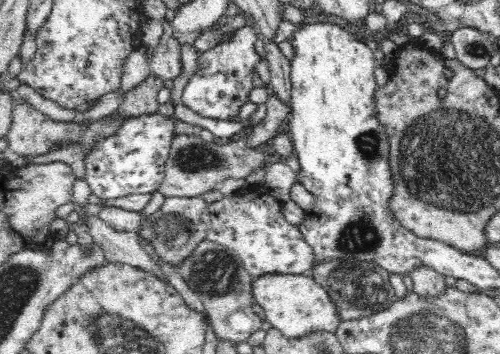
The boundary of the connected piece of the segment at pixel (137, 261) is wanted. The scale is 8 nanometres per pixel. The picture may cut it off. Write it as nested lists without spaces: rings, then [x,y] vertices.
[[[89,216],[90,235],[93,243],[104,252],[104,260],[110,263],[124,263],[132,267],[142,268],[161,275],[160,268],[150,260],[150,256],[142,250],[142,246],[134,232],[116,232],[111,226],[105,225],[99,217]]]

